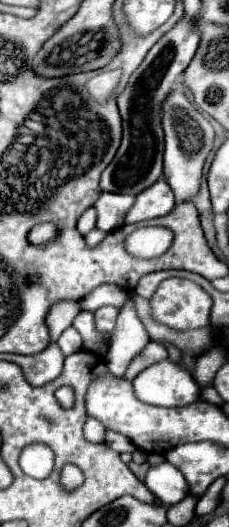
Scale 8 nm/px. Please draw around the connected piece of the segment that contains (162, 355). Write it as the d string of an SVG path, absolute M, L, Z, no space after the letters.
M149 344L147 350L143 350L143 354L139 354L139 358L135 358L135 362L131 362L131 366L125 372L127 380L133 380L141 370L145 370L147 366L161 362L167 358L167 350L161 344Z

